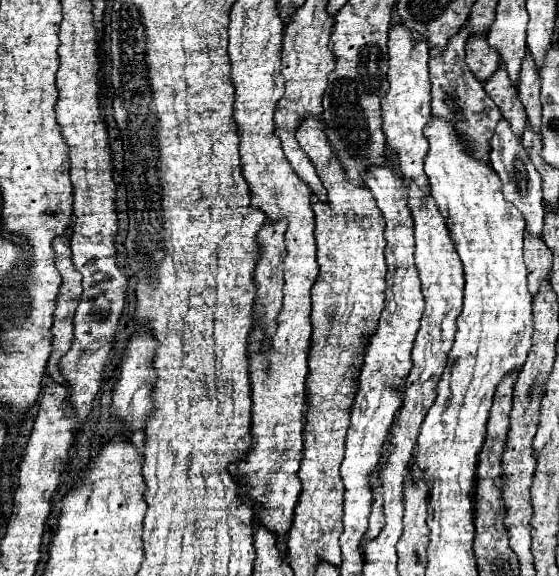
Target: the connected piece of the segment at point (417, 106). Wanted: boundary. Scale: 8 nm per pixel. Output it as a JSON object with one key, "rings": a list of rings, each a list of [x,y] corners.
{"rings":[[[401,23],[391,27],[389,31],[389,91],[385,93],[383,107],[383,133],[387,137],[387,147],[397,151],[405,191],[409,191],[409,183],[415,181],[425,193],[429,191],[429,181],[423,171],[423,159],[429,151],[427,139],[423,135],[423,127],[431,117],[431,83],[429,83],[429,45],[425,37],[417,37],[417,33],[409,33]]]}

